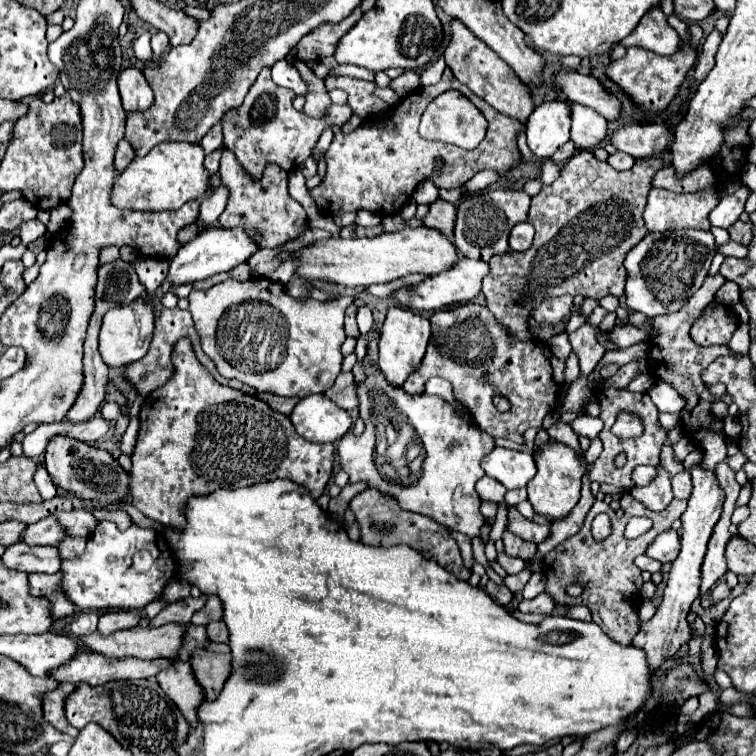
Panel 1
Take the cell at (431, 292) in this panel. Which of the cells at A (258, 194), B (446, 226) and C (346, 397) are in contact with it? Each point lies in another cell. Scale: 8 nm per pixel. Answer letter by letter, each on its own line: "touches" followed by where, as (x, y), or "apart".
A: apart
B: apart
C: apart

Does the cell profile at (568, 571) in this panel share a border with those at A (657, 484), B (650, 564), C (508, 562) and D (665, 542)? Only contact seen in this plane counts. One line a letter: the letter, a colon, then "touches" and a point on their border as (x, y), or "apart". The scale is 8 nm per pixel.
A: touches (648, 507)
B: touches (637, 565)
C: apart
D: touches (655, 538)

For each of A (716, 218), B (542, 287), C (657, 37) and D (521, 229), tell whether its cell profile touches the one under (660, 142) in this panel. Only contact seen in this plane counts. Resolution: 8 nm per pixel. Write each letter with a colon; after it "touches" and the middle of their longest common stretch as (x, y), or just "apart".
A: apart
B: touches (650, 156)
C: apart
D: apart

